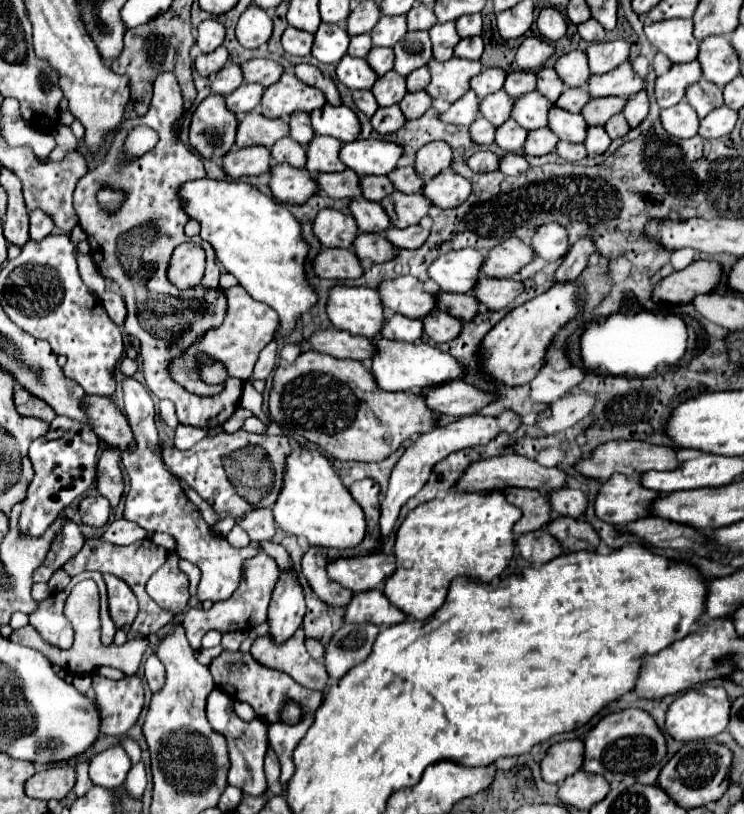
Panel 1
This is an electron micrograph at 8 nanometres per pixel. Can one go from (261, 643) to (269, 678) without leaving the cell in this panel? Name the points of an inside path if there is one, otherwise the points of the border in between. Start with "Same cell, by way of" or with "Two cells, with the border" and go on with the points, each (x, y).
Two cells, with the border (250, 652), (256, 661), (259, 661), (266, 667), (285, 671), (288, 675), (292, 676), (292, 679), (296, 680), (296, 683), (308, 687), (308, 689)

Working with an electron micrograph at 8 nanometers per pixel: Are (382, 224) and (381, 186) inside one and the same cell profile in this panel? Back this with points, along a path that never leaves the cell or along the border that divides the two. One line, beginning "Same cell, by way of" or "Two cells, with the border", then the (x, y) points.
Two cells, with the border (361, 196), (363, 198), (369, 199), (370, 201), (380, 202)

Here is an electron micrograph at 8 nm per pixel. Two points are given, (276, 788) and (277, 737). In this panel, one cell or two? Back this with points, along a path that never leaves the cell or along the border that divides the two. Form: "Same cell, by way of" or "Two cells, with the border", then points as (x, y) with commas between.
Two cells, with the border (269, 746), (272, 747), (272, 749), (274, 749), (276, 755), (278, 756), (281, 765), (281, 775), (279, 778), (279, 782), (284, 787)

